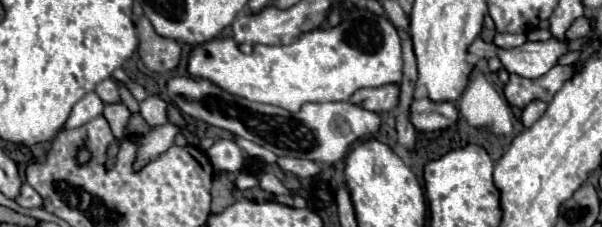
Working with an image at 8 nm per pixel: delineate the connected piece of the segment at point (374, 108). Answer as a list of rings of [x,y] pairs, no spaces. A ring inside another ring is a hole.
[[[388,84],[384,88],[360,88],[350,96],[348,102],[376,114],[386,114],[396,108],[398,94],[400,94],[400,88],[396,84]]]

